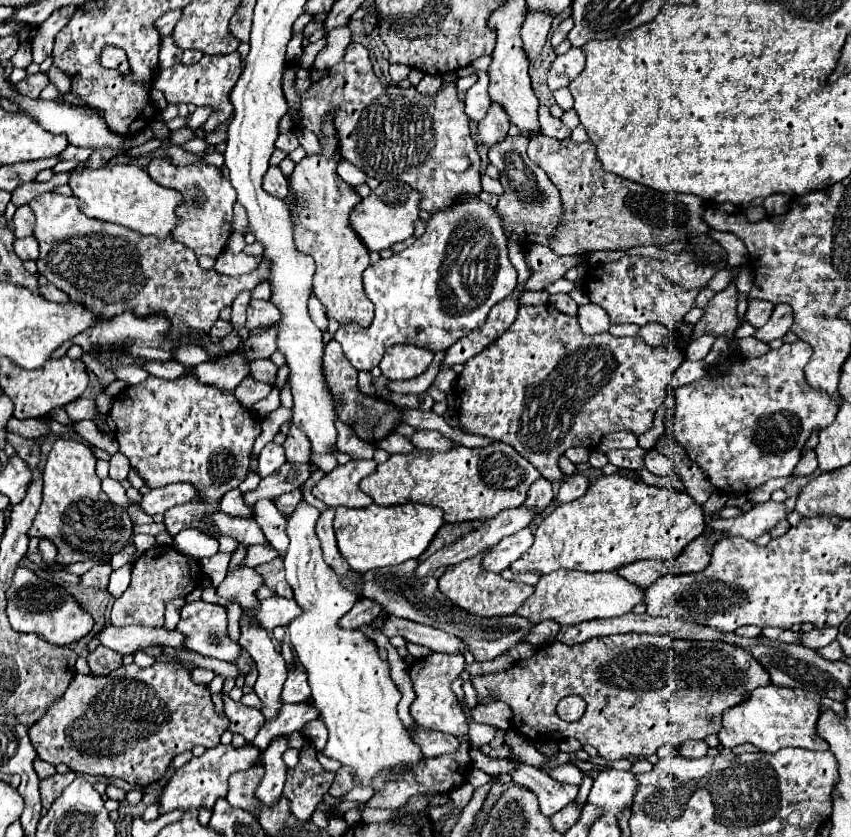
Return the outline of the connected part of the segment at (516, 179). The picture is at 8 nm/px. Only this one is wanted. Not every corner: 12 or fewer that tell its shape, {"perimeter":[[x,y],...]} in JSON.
{"perimeter":[[528,138],[488,148],[504,188],[496,212],[522,248],[548,244],[564,212],[526,156]]}

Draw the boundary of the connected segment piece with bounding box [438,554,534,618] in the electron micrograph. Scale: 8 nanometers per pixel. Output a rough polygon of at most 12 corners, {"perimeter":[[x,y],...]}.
{"perimeter":[[448,566],[438,588],[474,616],[508,616],[534,586],[482,568]]}

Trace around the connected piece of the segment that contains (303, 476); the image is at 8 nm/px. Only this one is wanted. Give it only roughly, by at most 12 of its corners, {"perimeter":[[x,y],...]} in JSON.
{"perimeter":[[284,462],[276,474],[262,478],[244,494],[254,506],[260,498],[276,498],[302,488],[310,478],[308,462]]}

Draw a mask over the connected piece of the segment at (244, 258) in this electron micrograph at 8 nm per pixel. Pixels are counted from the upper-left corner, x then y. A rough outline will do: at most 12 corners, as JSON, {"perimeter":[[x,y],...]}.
{"perimeter":[[224,251],[214,270],[226,276],[252,272],[260,256]]}

